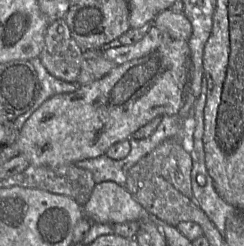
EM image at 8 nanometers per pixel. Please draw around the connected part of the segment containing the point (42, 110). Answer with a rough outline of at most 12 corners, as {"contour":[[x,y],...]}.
{"contour":[[172,38],[19,130],[31,165],[105,154],[190,90],[188,41]]}

